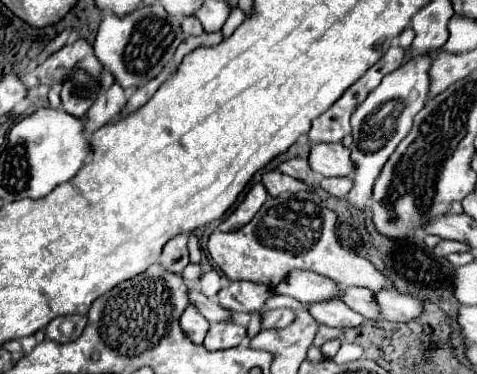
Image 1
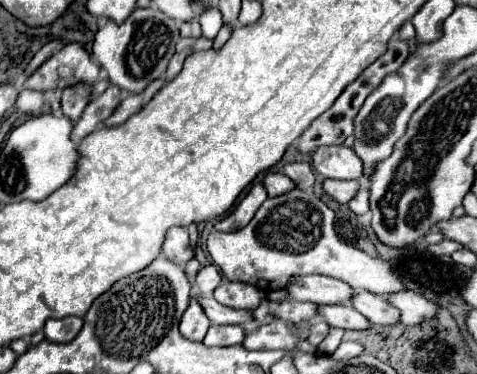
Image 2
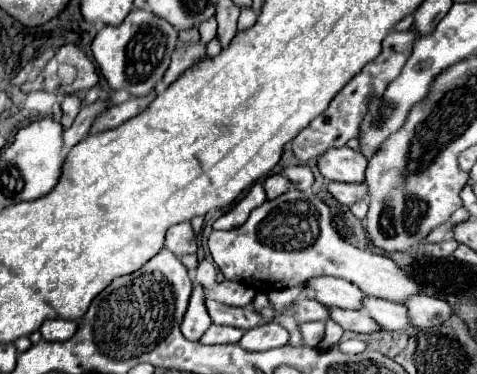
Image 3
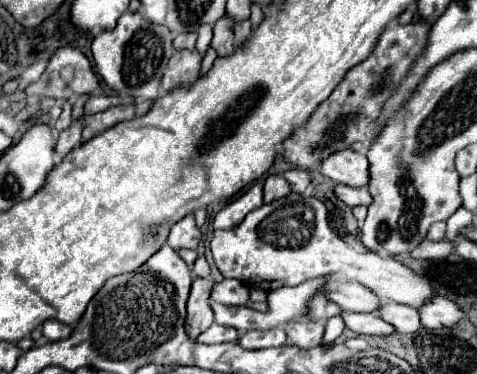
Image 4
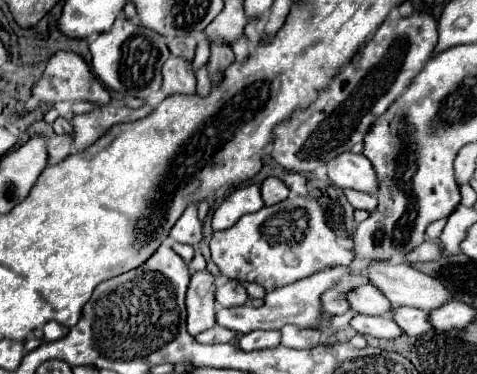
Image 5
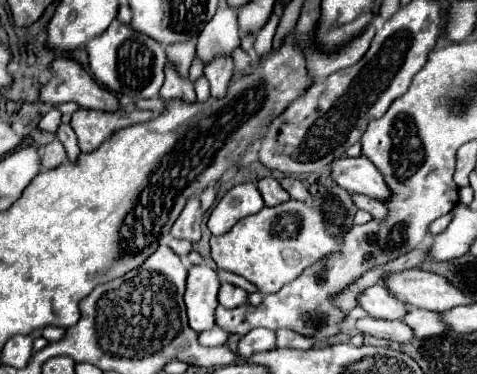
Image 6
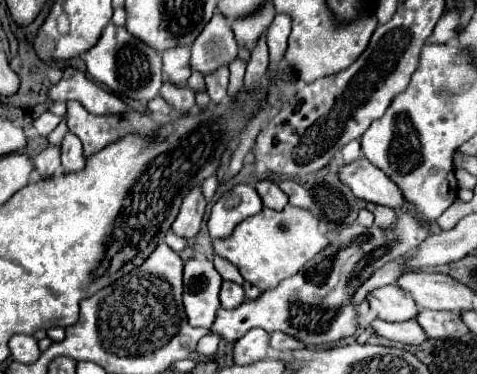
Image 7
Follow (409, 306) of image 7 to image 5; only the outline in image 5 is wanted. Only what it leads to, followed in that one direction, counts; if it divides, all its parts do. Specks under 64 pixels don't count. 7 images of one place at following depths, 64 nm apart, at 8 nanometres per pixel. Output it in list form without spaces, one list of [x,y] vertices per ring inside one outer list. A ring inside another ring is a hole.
[[[362,284],[354,290],[350,290],[344,296],[344,300],[350,304],[350,310],[368,314],[368,316],[382,316],[382,314],[390,314],[390,310],[392,310],[388,300],[372,284]]]

